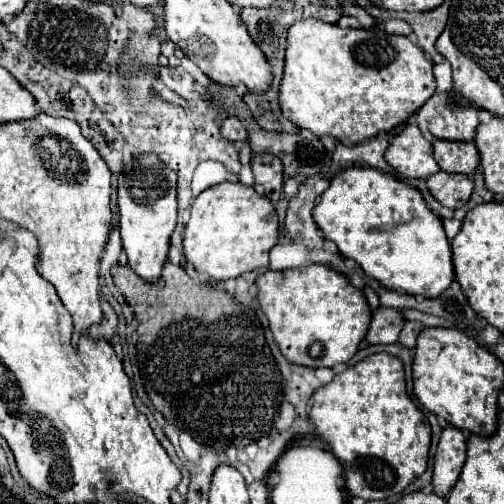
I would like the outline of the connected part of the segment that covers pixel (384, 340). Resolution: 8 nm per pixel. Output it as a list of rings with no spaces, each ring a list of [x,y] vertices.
[[[378,308],[372,316],[370,330],[366,334],[366,340],[370,344],[392,344],[398,340],[398,334],[404,324],[404,316],[396,308]]]

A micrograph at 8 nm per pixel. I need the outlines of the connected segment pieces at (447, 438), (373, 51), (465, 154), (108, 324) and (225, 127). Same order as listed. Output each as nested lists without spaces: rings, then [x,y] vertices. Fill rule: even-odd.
[[[454,426],[444,428],[434,458],[434,492],[438,496],[446,498],[450,494],[454,484],[458,482],[464,462],[466,462],[466,438],[462,430]]]
[[[306,18],[296,22],[288,30],[286,48],[286,68],[280,86],[280,108],[292,116],[292,122],[304,130],[312,130],[318,138],[332,136],[336,140],[348,140],[350,144],[360,144],[380,132],[390,132],[426,104],[426,100],[436,90],[436,80],[432,74],[432,60],[426,58],[422,48],[418,48],[408,36],[384,34],[380,30],[356,30],[340,28],[338,24],[328,24],[322,20]]]
[[[434,140],[434,156],[444,172],[450,174],[472,174],[480,166],[480,154],[474,142],[448,142]]]
[[[102,294],[102,310],[104,310],[104,316],[102,316],[102,322],[100,324],[94,324],[92,328],[90,328],[90,336],[104,336],[106,340],[110,340],[112,338],[112,334],[114,334],[114,330],[116,330],[116,326],[118,326],[118,318],[116,318],[116,312],[114,312],[114,308],[108,304],[108,300],[104,298],[104,294]]]
[[[228,116],[222,124],[222,136],[230,142],[244,142],[248,132],[244,128],[244,124],[236,118],[236,116]]]

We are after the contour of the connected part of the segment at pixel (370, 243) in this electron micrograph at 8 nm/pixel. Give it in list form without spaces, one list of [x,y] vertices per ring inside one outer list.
[[[346,168],[332,178],[328,190],[314,206],[314,220],[324,232],[324,238],[332,240],[340,254],[356,260],[362,270],[392,290],[406,290],[412,296],[436,298],[454,280],[452,250],[446,240],[442,220],[436,218],[424,204],[422,194],[406,182],[394,180],[392,174],[378,172],[374,168]]]

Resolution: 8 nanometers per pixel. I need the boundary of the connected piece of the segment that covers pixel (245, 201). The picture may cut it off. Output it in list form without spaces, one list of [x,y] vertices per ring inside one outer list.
[[[222,182],[222,184],[216,184],[212,188],[204,190],[194,200],[192,210],[190,210],[190,220],[188,220],[186,230],[184,230],[186,260],[194,266],[196,272],[204,272],[216,282],[228,280],[228,278],[238,278],[246,272],[266,268],[268,266],[268,252],[278,242],[278,236],[280,236],[278,216],[274,212],[276,212],[274,204],[266,196],[256,192],[256,188],[244,186],[240,182],[236,182],[236,184]]]

